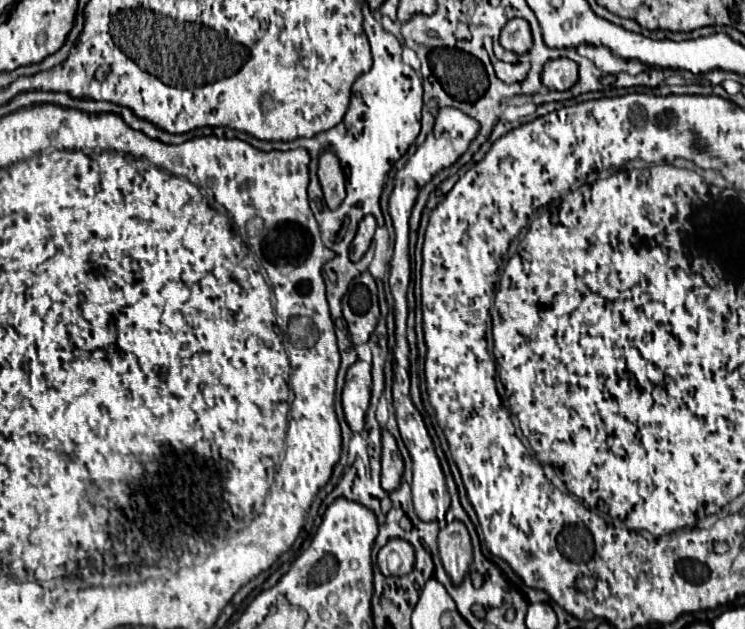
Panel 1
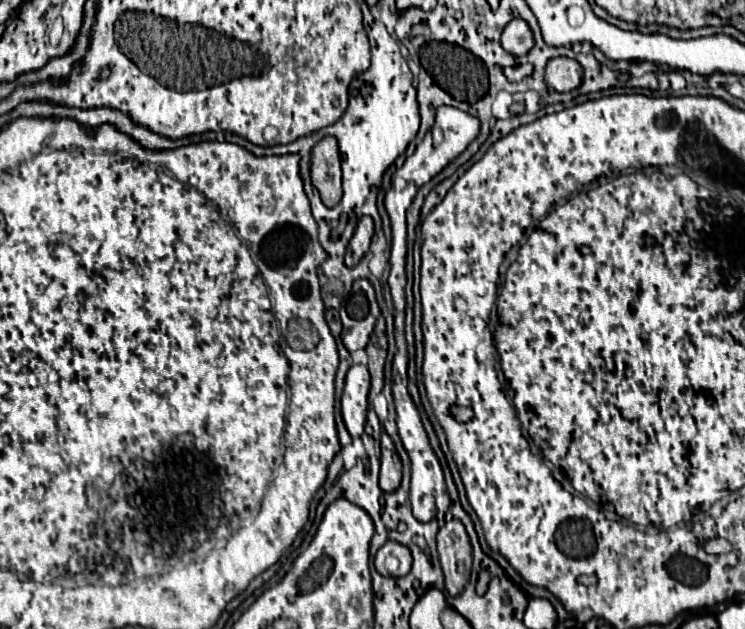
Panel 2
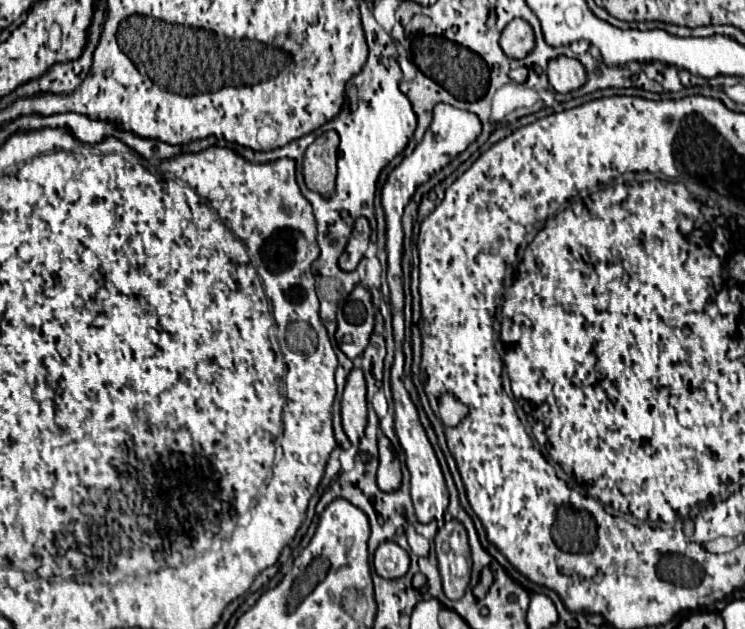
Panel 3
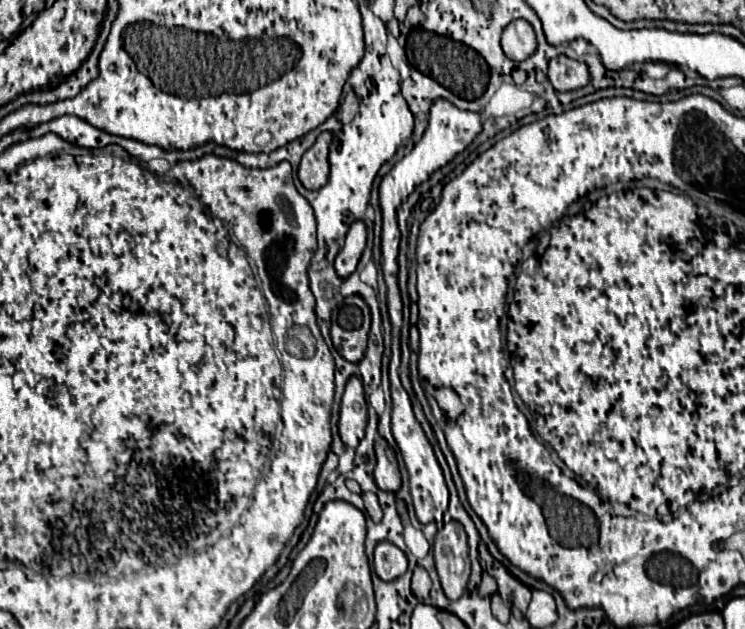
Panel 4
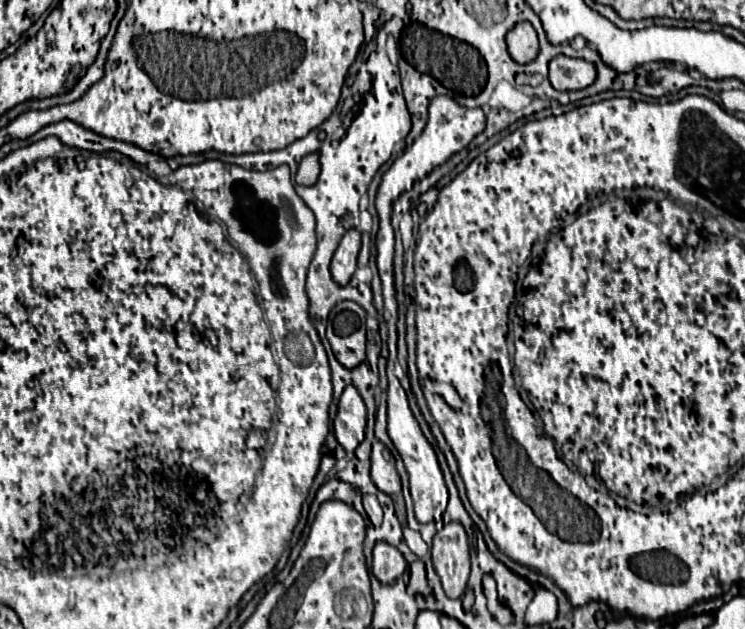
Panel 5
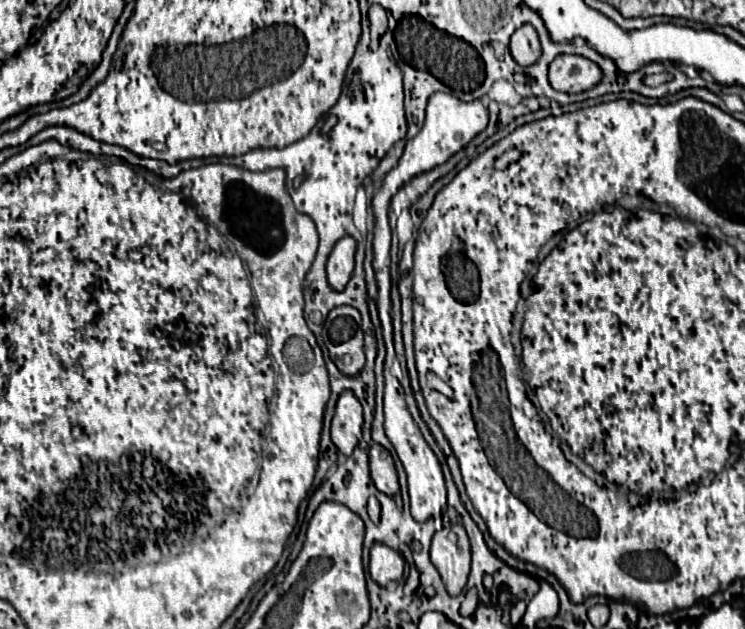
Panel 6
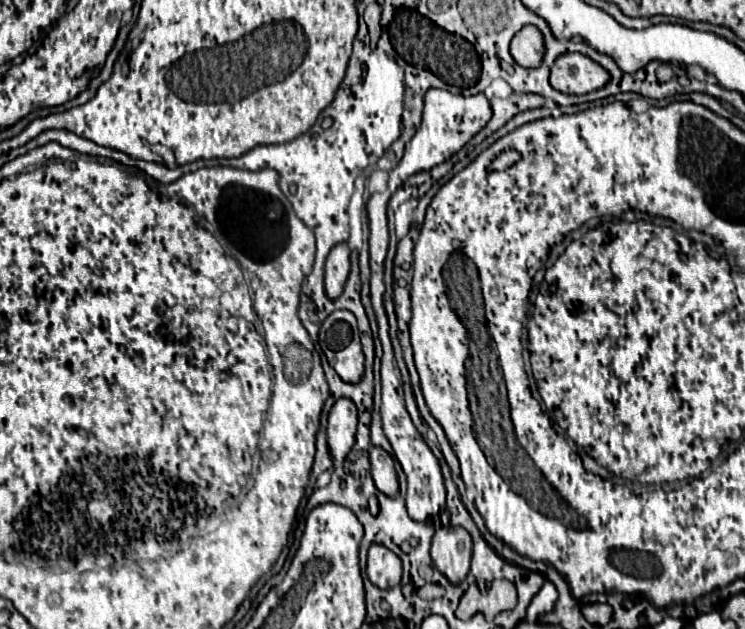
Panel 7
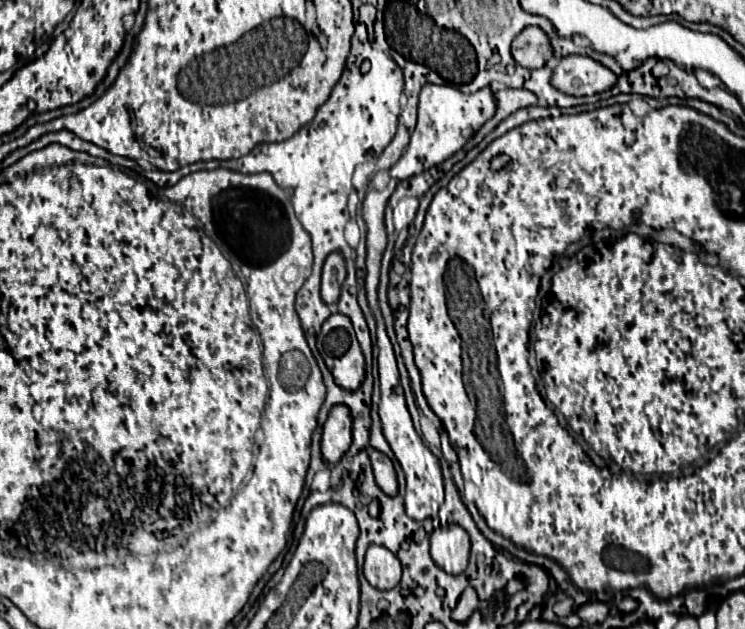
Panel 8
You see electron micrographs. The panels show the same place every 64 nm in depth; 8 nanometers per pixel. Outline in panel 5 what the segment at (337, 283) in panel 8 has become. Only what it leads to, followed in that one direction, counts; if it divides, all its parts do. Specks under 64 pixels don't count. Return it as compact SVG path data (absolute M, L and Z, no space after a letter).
M350 228L344 234L340 246L336 248L334 258L332 258L332 264L330 264L332 278L340 286L348 284L348 280L352 278L352 274L356 270L356 258L358 258L360 246L362 246L362 234L360 234L360 230L358 228Z

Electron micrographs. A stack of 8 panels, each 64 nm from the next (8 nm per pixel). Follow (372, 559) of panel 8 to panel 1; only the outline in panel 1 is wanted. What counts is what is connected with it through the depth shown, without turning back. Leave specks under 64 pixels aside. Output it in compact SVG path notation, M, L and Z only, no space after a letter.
M390 540L378 552L378 568L384 576L404 576L414 568L414 548L406 540Z

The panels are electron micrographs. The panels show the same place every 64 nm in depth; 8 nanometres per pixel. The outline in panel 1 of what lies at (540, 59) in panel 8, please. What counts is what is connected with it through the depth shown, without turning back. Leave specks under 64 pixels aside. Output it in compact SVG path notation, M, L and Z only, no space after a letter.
M512 18L506 22L500 34L500 44L506 50L512 50L516 54L524 54L532 48L532 34L530 34L530 24L524 18Z

